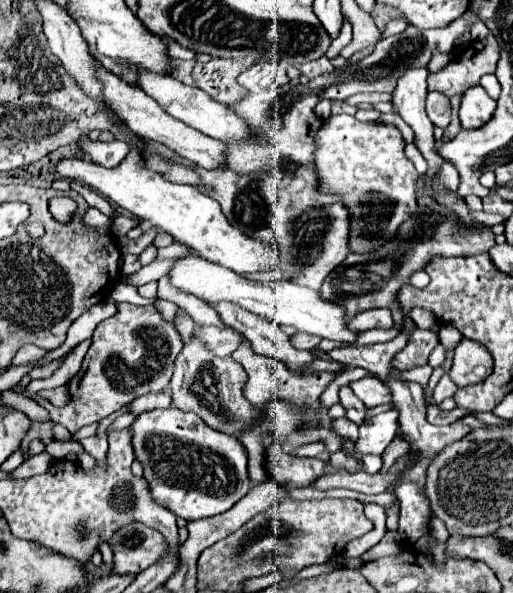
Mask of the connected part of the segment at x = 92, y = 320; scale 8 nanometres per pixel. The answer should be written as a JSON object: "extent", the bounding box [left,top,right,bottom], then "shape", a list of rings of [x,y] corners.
{"extent":[52,299,116,359],"shape":[[[106,299],[98,305],[94,305],[90,311],[86,311],[84,315],[80,315],[72,327],[68,329],[68,337],[64,341],[64,345],[60,345],[56,351],[52,351],[52,357],[58,359],[62,357],[64,353],[68,353],[72,347],[76,347],[78,343],[82,343],[84,339],[90,339],[92,337],[92,331],[94,327],[104,321],[106,317],[112,317],[116,313],[116,307],[114,307],[114,301],[112,299]]]}

